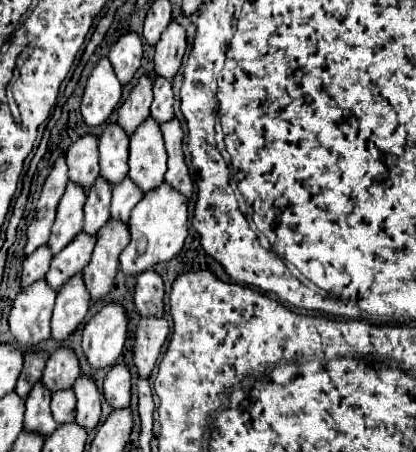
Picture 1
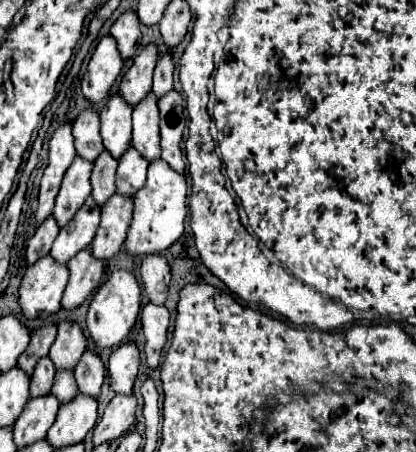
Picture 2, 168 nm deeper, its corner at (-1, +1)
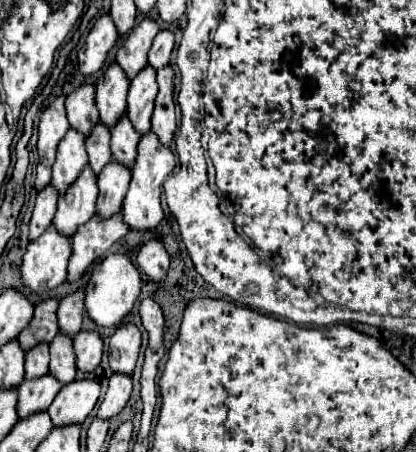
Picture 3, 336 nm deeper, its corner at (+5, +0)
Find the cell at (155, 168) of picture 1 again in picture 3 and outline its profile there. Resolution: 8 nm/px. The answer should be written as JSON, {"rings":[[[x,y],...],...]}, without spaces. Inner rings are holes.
{"rings":[[[146,67],[146,71],[140,71],[138,77],[130,83],[128,91],[128,119],[140,135],[150,133],[150,117],[156,93],[156,71],[152,67]]]}

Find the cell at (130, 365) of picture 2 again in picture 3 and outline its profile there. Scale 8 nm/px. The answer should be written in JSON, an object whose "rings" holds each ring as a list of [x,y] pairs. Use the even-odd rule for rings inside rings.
{"rings":[[[122,325],[110,337],[110,367],[122,375],[132,375],[140,353],[140,331],[134,325]]]}

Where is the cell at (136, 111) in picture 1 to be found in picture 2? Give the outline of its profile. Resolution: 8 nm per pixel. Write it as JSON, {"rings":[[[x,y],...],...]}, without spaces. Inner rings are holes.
{"rings":[[[150,42],[132,62],[128,72],[122,76],[120,94],[130,106],[136,106],[152,90],[152,72],[158,60],[156,44]]]}

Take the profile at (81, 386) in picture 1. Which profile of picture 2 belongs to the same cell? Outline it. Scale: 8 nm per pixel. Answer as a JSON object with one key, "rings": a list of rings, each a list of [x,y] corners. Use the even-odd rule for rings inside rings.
{"rings":[[[86,348],[86,354],[80,358],[80,362],[74,368],[74,378],[78,382],[80,392],[90,394],[90,396],[98,396],[100,394],[100,386],[104,382],[104,362],[102,358]]]}

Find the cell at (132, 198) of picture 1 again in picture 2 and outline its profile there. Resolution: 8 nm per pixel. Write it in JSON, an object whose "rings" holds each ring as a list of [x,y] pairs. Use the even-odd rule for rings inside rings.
{"rings":[[[130,146],[118,160],[118,172],[116,172],[118,194],[134,196],[146,182],[146,168],[148,160]]]}

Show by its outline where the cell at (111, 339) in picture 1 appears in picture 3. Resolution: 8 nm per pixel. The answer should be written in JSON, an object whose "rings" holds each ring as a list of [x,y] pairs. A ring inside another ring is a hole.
{"rings":[[[108,255],[102,263],[96,265],[88,285],[86,285],[86,313],[100,327],[118,327],[122,319],[132,311],[136,297],[140,295],[140,273],[126,255]]]}

